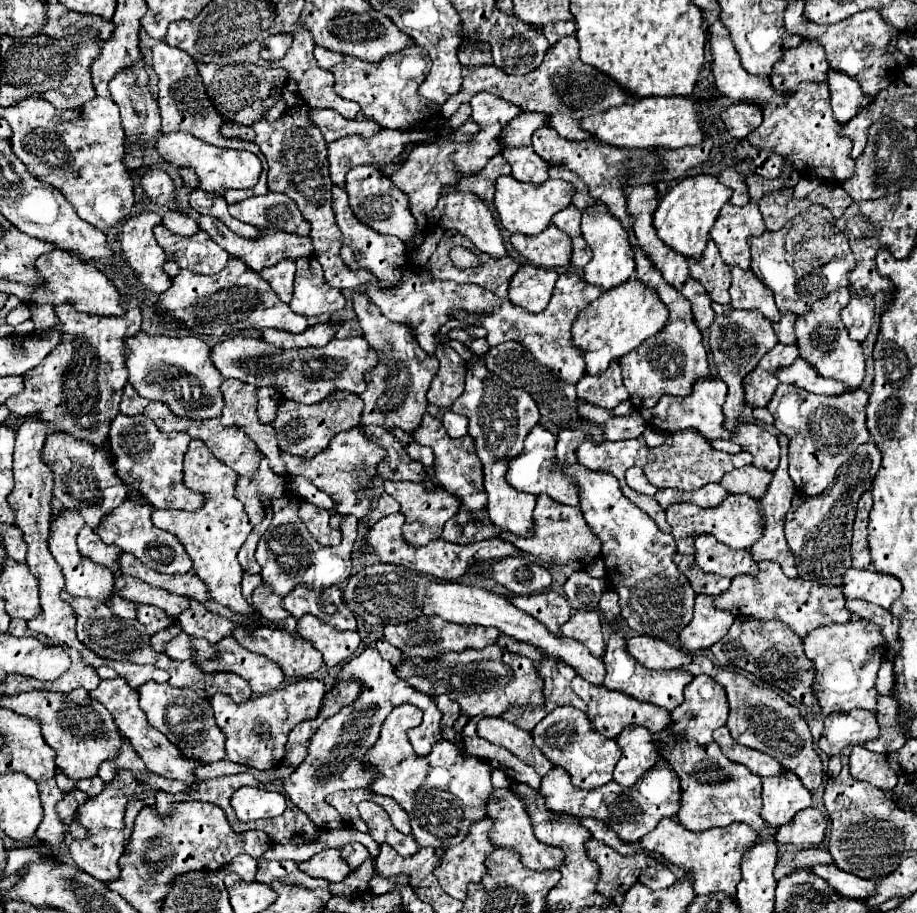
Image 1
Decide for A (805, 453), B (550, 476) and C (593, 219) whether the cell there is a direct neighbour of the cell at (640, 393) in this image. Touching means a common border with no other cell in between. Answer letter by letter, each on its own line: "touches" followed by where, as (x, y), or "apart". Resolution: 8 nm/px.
A: apart
B: apart
C: touches (634, 261)

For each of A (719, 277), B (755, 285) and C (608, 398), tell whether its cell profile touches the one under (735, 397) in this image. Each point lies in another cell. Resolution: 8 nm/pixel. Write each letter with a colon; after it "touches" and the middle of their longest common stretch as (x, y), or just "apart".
A: touches (720, 303)
B: touches (753, 309)
C: apart

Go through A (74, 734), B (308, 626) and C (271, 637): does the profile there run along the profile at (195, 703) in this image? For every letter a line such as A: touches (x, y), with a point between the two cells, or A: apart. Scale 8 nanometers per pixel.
A: apart
B: apart
C: apart

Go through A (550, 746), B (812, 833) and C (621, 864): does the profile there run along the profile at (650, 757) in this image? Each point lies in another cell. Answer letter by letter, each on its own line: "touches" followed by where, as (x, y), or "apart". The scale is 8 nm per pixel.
A: touches (619, 759)
B: apart
C: apart

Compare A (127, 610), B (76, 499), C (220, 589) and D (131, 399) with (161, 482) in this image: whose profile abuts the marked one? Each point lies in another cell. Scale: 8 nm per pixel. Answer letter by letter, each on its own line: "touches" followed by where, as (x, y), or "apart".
A: apart
B: touches (117, 473)
C: touches (186, 487)
D: touches (131, 415)

